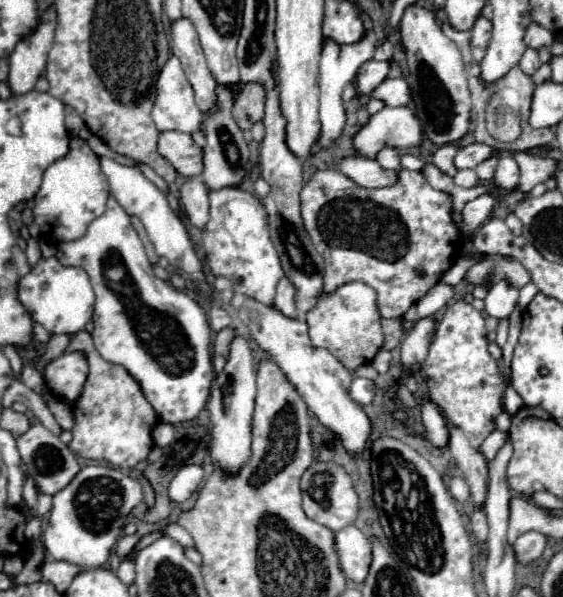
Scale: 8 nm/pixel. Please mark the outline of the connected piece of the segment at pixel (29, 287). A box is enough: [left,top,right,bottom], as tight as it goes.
[19,257,93,335]

